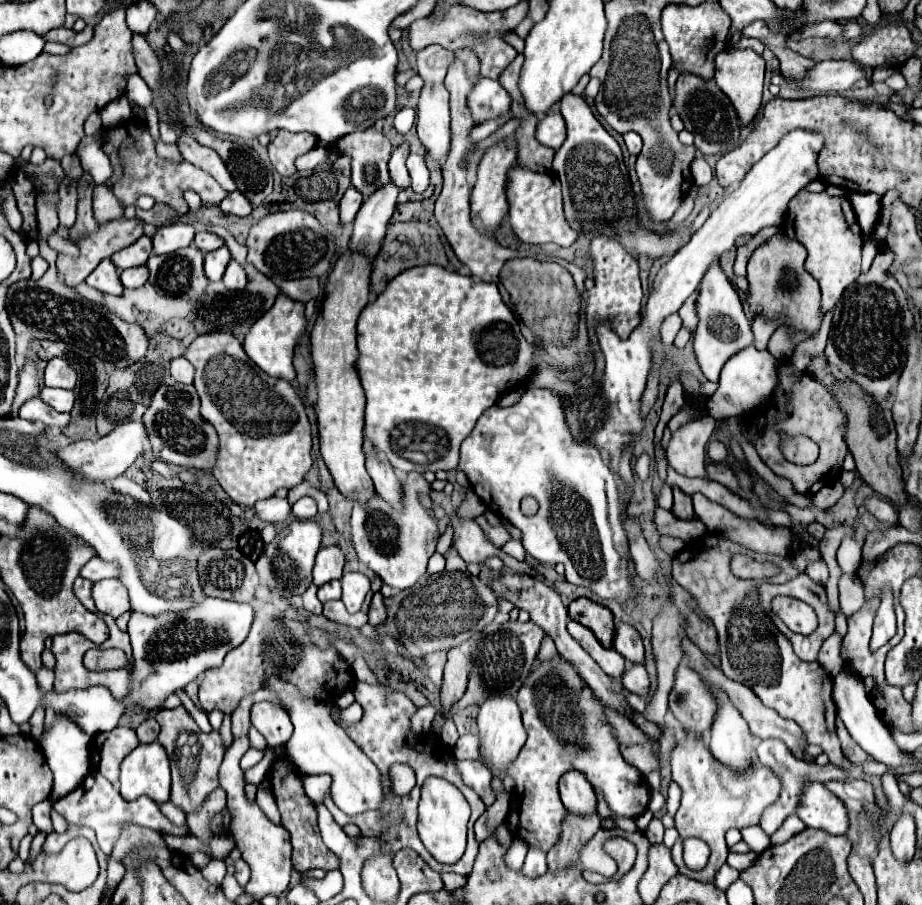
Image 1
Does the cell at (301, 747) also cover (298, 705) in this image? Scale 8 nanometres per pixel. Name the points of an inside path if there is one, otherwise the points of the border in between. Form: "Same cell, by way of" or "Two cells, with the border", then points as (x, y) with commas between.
Same cell, by way of (307, 726)

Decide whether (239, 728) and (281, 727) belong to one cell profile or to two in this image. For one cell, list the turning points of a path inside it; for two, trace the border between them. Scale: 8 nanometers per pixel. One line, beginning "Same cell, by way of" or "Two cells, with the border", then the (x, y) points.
Two cells, with the border (250, 725), (250, 711), (255, 704), (264, 701), (275, 702)

